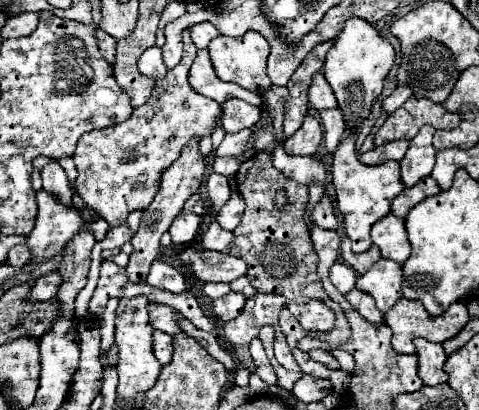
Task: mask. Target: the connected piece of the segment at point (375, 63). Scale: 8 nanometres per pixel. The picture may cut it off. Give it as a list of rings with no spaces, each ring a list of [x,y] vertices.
[[[359,18],[347,20],[343,32],[335,40],[335,46],[327,52],[327,60],[323,66],[325,78],[333,88],[339,110],[343,112],[347,132],[361,128],[361,124],[369,118],[371,106],[381,94],[385,76],[389,74],[393,62],[395,62],[395,48],[389,42],[385,42],[371,24]]]

